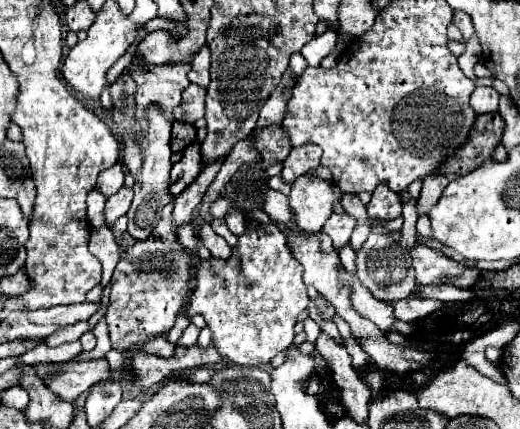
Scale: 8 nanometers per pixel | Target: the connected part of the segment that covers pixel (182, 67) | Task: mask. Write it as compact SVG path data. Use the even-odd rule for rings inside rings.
M189 61L163 63L163 65L149 65L149 63L137 65L137 63L131 63L125 69L125 73L129 73L133 77L133 81L137 83L137 91L135 91L135 119L141 125L141 133L147 133L147 127L149 127L147 107L151 107L151 105L157 105L161 109L161 113L167 117L169 123L175 121L173 109L177 105L181 105L181 95L189 87L189 79L187 79L189 71L191 71L191 63Z

